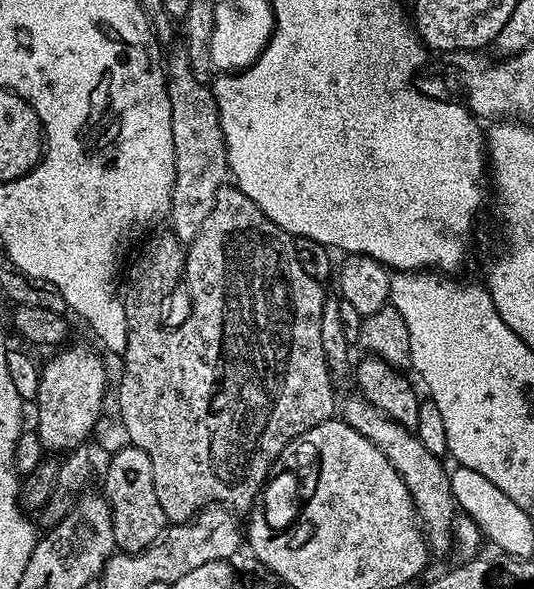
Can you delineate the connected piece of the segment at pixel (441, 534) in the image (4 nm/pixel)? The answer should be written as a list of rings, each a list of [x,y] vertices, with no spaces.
[[[361,395],[350,397],[346,402],[340,405],[341,420],[346,421],[356,431],[360,431],[360,435],[364,435],[364,439],[368,439],[377,449],[384,451],[384,455],[388,459],[388,463],[392,463],[392,467],[396,467],[396,471],[404,479],[404,483],[410,492],[410,498],[414,504],[414,511],[418,514],[418,520],[421,528],[424,530],[426,544],[431,550],[434,549],[435,554],[446,555],[442,553],[451,552],[454,533],[456,530],[456,502],[452,491],[450,490],[450,474],[447,466],[444,464],[443,458],[432,455],[432,451],[428,451],[428,447],[424,447],[424,443],[420,443],[420,439],[411,430],[406,429],[400,423],[396,423],[391,417],[385,417],[376,407],[372,407],[372,403],[367,401]]]

